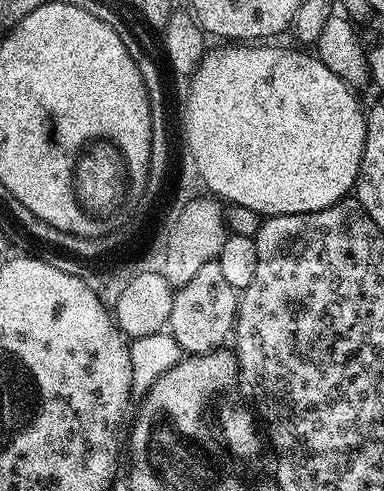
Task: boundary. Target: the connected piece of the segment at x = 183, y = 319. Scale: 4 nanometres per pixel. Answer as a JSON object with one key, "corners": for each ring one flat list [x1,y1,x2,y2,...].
{"corners":[[216,259,204,263,204,267,200,267,200,271,192,275,192,279,188,279,188,283,175,288,168,329,182,348,183,354,213,353,227,344,238,316,239,296,239,290,228,283,228,278,224,276]]}

